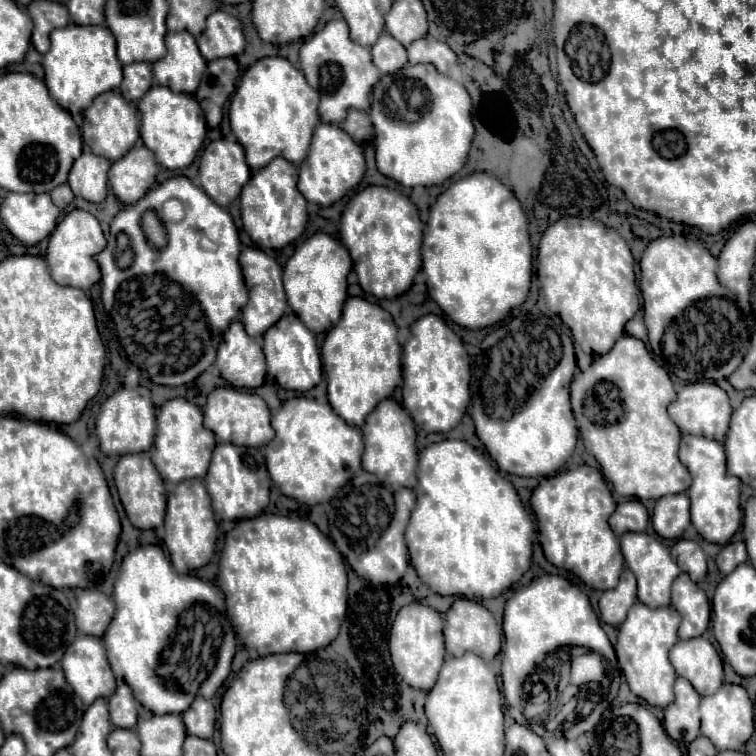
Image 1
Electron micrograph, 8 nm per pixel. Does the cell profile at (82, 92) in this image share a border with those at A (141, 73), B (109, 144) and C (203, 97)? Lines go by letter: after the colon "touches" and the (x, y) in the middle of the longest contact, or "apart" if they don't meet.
A: touches (122, 77)
B: touches (96, 96)
C: apart

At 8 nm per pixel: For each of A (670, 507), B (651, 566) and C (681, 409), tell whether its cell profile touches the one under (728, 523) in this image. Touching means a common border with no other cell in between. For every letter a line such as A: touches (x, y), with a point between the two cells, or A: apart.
A: touches (689, 508)
B: apart
C: touches (704, 437)

